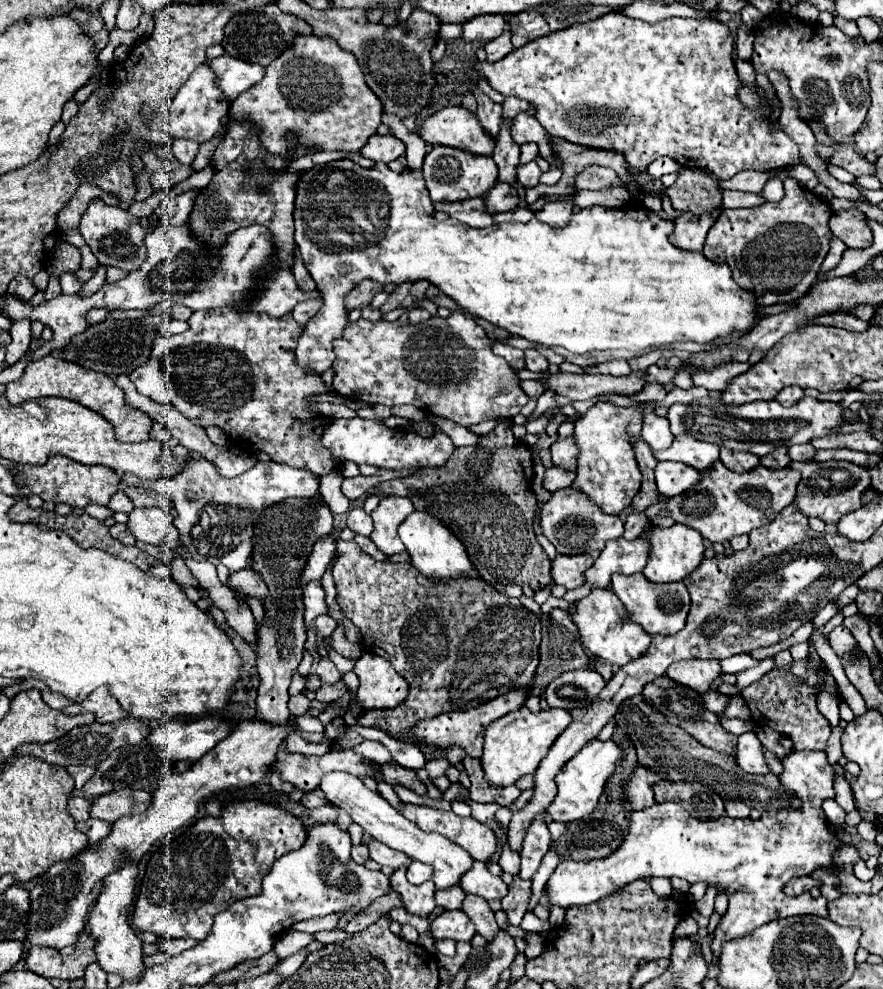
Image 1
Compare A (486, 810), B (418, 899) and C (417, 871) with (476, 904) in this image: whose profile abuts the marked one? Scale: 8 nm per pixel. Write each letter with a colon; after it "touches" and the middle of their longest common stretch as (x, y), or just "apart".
A: apart
B: apart
C: apart

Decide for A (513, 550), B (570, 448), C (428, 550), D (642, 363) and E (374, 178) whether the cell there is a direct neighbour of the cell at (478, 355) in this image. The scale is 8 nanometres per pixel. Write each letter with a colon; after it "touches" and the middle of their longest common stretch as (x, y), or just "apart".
A: touches (505, 419)
B: apart
C: apart
D: apart
E: touches (335, 340)

